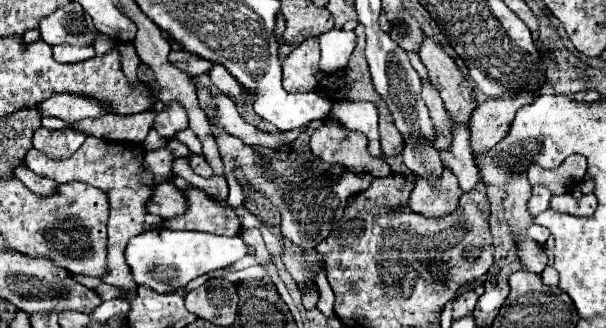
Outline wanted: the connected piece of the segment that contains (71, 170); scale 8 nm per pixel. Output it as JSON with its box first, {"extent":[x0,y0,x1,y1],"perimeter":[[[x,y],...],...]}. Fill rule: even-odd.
{"extent":[26,138,152,302],"perimeter":[[[88,138],[70,158],[66,160],[52,160],[46,154],[42,154],[36,148],[30,148],[26,154],[26,164],[32,172],[44,178],[52,178],[58,184],[82,180],[90,186],[96,186],[108,194],[110,200],[110,220],[108,220],[108,274],[104,276],[104,282],[110,286],[116,286],[126,292],[126,300],[132,302],[136,298],[136,282],[132,278],[132,272],[124,260],[124,248],[126,242],[140,234],[144,214],[146,214],[146,202],[152,196],[152,174],[142,168],[144,150],[132,150],[138,148],[130,142],[110,142],[110,140],[98,140]]]}

